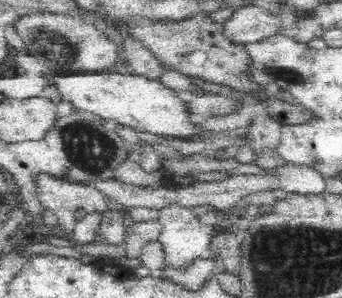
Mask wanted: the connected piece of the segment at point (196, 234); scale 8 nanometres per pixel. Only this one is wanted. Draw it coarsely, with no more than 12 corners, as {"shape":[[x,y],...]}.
{"shape":[[190,208],[158,210],[165,261],[182,268],[211,248]]}

